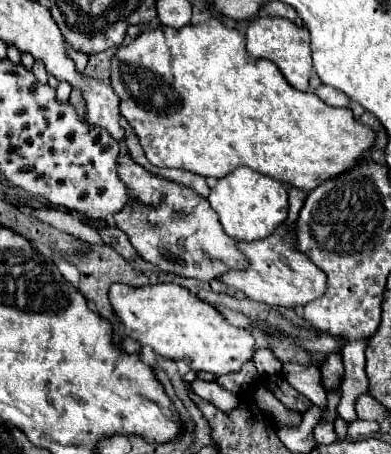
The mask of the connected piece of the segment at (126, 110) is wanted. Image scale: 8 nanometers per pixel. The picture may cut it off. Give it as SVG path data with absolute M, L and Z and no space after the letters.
M211 17L209 21L197 23L197 25L185 25L181 29L173 29L173 27L163 27L161 23L157 25L149 25L147 29L143 29L129 45L121 45L117 49L117 53L111 59L111 87L115 91L115 95L119 97L119 109L123 119L133 127L133 131L139 137L139 143L147 155L147 159L155 165L155 167L177 167L177 169L185 169L203 177L225 177L229 175L233 169L245 165L251 167L257 173L269 175L273 179L279 179L281 183L291 183L303 191L311 191L315 189L321 181L339 175L341 171L347 171L349 167L355 167L355 163L363 157L365 151L371 149L373 141L375 141L375 133L371 131L371 127L361 125L359 121L353 119L351 109L347 107L331 107L327 103L323 103L321 99L317 99L315 93L311 91L297 91L295 87L291 87L283 77L281 71L275 67L273 61L267 59L255 59L245 51L245 33L233 29L233 27L225 27L219 19Z

